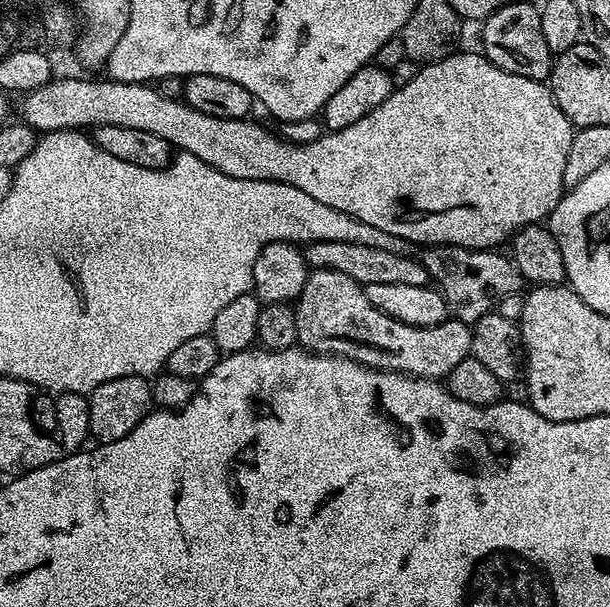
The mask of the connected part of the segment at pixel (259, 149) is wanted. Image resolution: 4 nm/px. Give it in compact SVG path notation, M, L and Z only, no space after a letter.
M453 51L449 56L439 61L432 61L429 64L422 64L419 75L407 83L407 87L394 89L393 93L375 111L368 115L363 115L351 127L343 127L326 132L317 137L314 141L298 143L287 141L284 136L272 133L269 129L264 129L259 122L254 119L215 119L215 115L203 115L203 111L195 111L195 107L188 105L183 99L167 99L167 95L159 95L156 87L149 83L136 81L135 83L123 83L122 81L80 81L77 77L61 77L49 81L43 87L35 91L24 94L21 105L20 120L30 128L36 130L38 134L58 133L61 129L80 130L81 125L96 127L98 125L114 125L115 127L139 127L139 131L151 131L151 135L159 135L159 139L167 139L167 143L173 146L174 150L190 153L197 161L202 161L202 166L208 167L212 172L222 173L235 181L282 181L288 185L299 187L299 191L307 191L311 199L319 199L319 203L327 203L327 207L335 207L335 211L343 211L347 216L355 218L357 221L367 223L371 227L379 227L379 231L387 231L391 235L403 238L404 241L416 243L421 247L430 245L461 245L464 249L487 249L492 250L500 241L508 242L510 238L520 232L521 229L529 225L536 225L544 222L549 214L562 199L566 192L563 183L563 170L567 164L567 154L571 151L571 139L573 138L575 127L559 111L552 93L542 82L532 81L523 75L515 75L511 71L503 71L495 67L480 52L459 53Z

